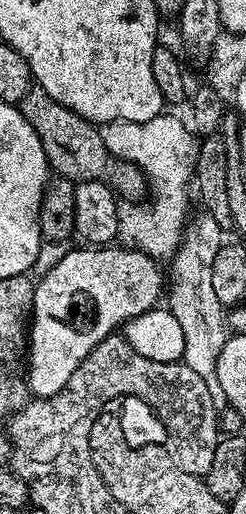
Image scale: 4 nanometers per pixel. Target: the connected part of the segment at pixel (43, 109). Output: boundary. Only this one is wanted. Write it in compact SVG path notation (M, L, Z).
M34 86L23 98L19 105L23 118L31 122L31 130L39 134L39 142L43 142L45 157L50 169L56 175L74 182L83 180L108 181L109 171L113 168L113 180L111 187L118 197L125 202L141 202L146 199L147 181L136 164L126 164L124 160L115 159L107 150L107 146L101 137L101 129L92 124L90 120L84 120L75 110L67 110L47 90Z

